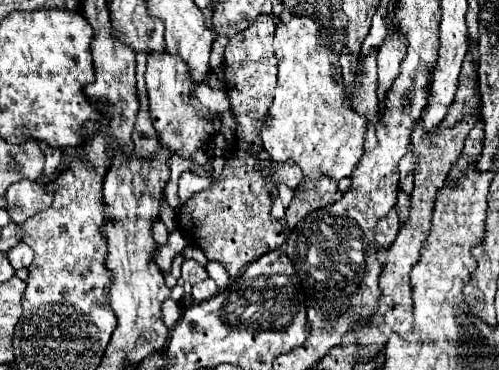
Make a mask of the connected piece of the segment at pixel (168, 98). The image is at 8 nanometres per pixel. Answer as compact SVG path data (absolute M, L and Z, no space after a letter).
M163 50L163 54L147 54L145 82L149 96L149 112L161 142L171 150L175 150L177 154L191 158L205 170L211 170L209 156L203 152L203 142L213 132L213 122L209 116L197 112L191 102L199 82L193 82L189 74L189 66L185 66L181 58L173 58L173 54L169 54L167 50Z

